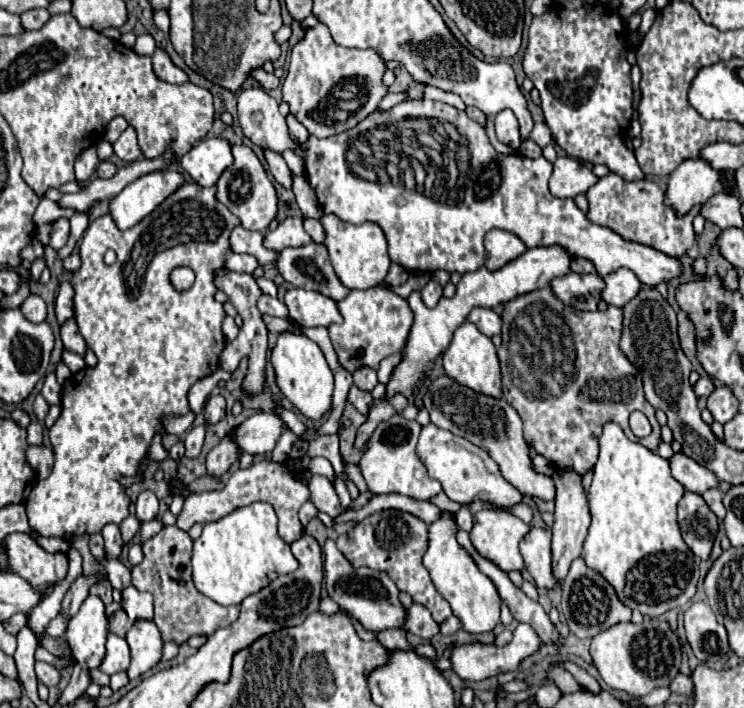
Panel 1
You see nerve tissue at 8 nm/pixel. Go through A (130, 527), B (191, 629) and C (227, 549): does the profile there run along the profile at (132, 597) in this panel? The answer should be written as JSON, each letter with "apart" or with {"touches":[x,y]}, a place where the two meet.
{"A":"apart","B":{"touches":[150,594]},"C":"apart"}

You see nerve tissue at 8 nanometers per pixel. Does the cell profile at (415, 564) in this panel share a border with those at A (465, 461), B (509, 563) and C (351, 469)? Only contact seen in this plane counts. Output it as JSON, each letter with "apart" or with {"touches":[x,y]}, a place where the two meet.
{"A":"apart","B":"apart","C":"apart"}

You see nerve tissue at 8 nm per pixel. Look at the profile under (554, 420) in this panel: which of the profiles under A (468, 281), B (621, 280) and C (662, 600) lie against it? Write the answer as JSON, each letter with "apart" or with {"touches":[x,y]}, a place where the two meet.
{"A":{"touches":[525,293]},"B":{"touches":[615,306]},"C":{"touches":[625,435]}}

